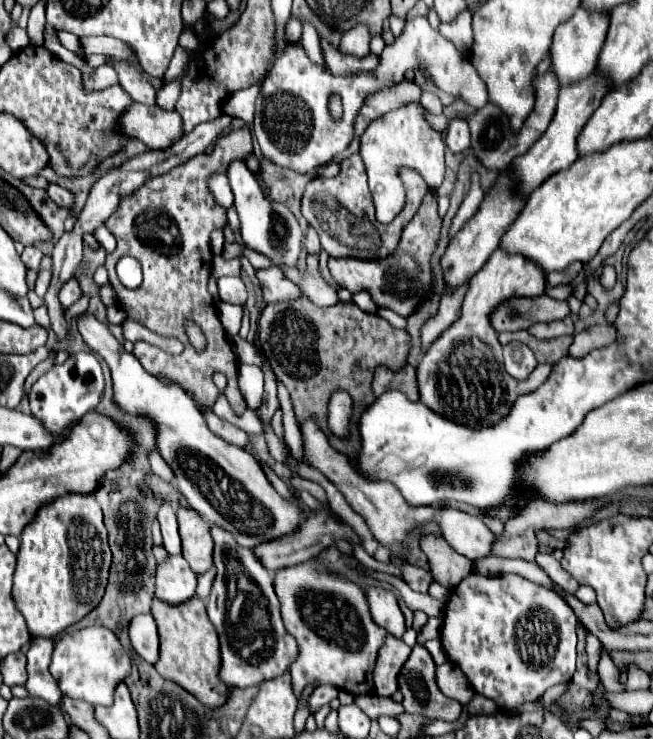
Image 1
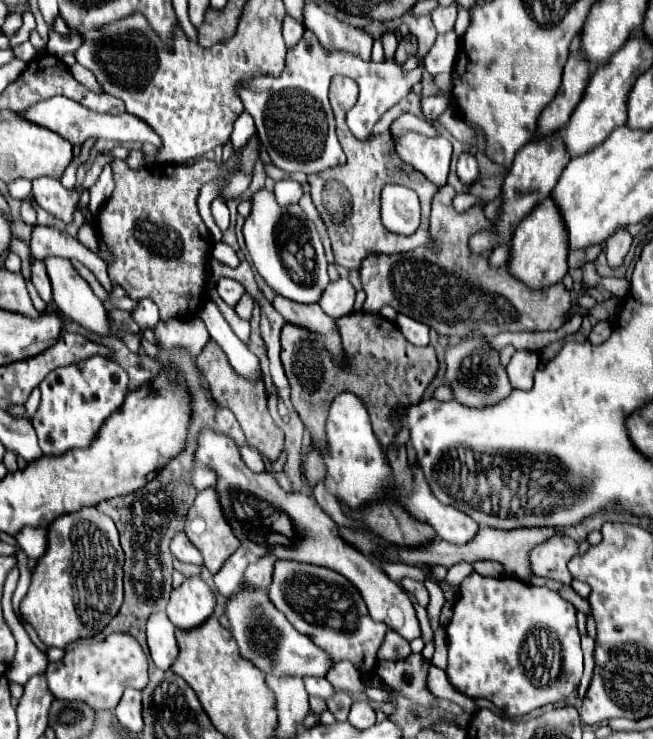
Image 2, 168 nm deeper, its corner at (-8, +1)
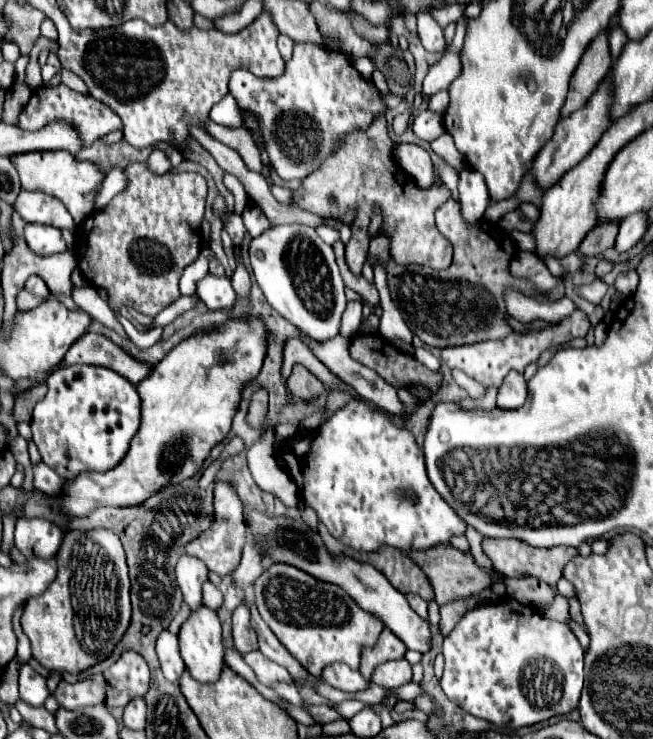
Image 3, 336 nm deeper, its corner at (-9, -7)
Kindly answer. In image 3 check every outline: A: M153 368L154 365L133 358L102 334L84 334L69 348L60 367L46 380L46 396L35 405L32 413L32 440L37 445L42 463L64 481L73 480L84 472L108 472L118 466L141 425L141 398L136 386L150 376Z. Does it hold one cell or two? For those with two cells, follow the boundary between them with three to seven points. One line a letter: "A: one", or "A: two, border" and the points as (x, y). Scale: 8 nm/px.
A: two, border (60, 367), (72, 363), (103, 365), (126, 377), (135, 386)

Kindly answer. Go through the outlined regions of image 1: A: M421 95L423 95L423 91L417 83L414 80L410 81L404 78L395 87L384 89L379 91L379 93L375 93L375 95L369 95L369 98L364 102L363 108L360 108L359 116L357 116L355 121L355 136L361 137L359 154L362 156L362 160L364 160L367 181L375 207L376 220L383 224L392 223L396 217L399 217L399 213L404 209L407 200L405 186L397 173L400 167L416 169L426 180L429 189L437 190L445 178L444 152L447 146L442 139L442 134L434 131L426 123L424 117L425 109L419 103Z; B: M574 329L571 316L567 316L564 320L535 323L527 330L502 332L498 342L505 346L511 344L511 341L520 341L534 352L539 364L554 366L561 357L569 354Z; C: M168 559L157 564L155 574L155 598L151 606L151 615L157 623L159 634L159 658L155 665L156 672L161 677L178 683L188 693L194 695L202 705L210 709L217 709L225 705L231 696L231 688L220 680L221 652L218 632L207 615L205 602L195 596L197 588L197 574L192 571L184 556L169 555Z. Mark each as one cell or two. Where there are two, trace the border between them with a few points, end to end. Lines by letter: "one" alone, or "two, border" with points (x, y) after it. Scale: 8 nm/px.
A: two, border (418, 103), (409, 102), (375, 118), (361, 136)
B: two, border (526, 330), (537, 339), (551, 339), (567, 334), (572, 336)
C: two, border (195, 596), (181, 606), (170, 606), (155, 598)

